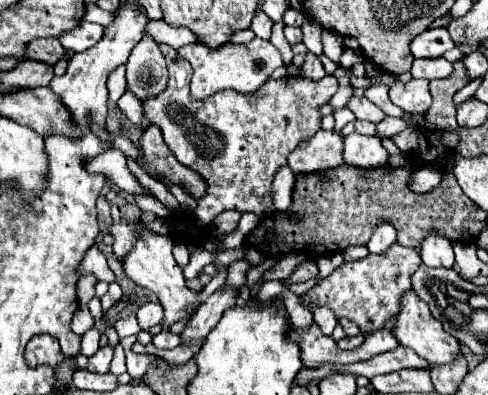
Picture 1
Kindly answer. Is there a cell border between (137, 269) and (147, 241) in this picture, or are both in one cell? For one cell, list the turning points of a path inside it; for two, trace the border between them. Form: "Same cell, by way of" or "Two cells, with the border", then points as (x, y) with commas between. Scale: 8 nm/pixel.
Same cell, by way of (141, 272), (153, 251)

